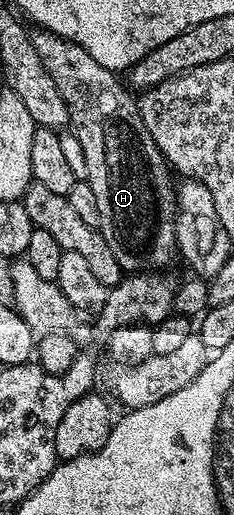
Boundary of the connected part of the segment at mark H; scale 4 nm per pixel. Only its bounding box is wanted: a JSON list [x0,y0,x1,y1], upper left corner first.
[33,29,179,272]

